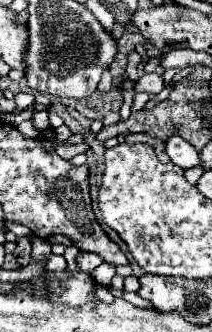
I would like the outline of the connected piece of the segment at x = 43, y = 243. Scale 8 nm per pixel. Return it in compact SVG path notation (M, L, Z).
M32 237L32 253L31 258L35 260L44 260L47 255L51 254L52 245L46 239Z

